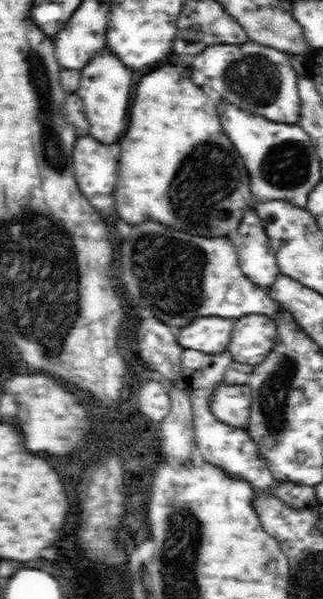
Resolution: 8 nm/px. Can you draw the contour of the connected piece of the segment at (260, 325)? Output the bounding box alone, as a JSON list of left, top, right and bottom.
[227,314,277,365]

